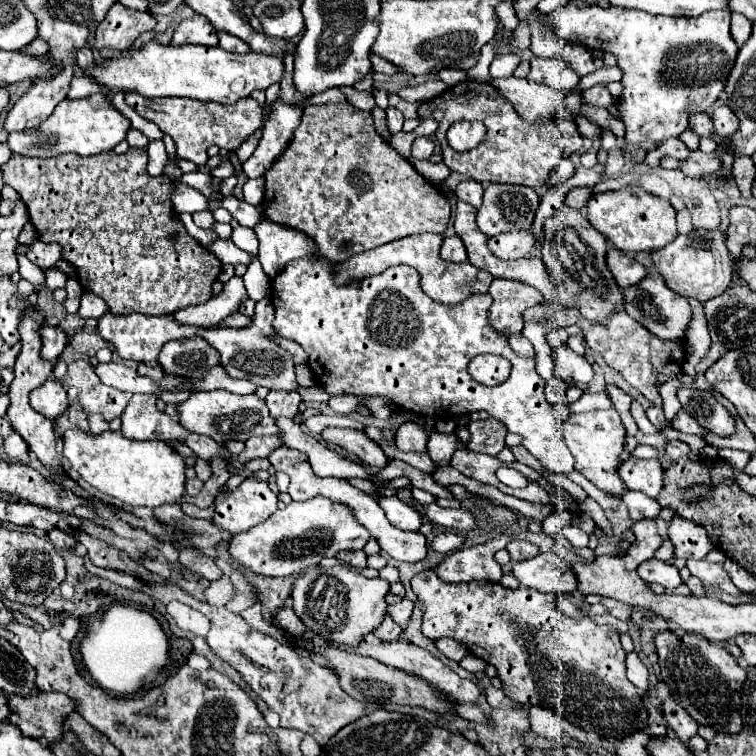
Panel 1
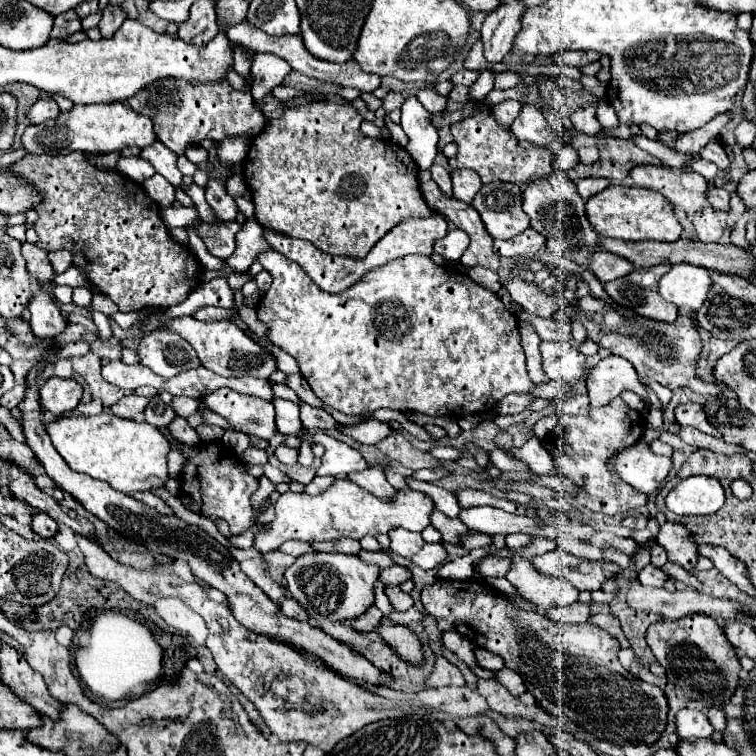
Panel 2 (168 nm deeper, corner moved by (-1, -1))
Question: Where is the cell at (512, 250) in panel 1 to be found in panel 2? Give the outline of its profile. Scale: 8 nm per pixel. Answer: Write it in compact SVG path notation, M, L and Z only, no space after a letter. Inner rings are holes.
M529 227L511 239L505 239L505 241L495 239L493 251L503 257L517 257L517 255L525 255L525 253L537 253L541 249L541 245L545 245L545 237L541 237L541 233L537 233L533 227Z

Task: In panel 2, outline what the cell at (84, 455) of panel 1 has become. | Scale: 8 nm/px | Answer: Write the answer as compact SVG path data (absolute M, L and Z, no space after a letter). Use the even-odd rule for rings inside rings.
M101 413L95 417L73 415L59 417L53 423L45 423L45 429L59 455L77 473L87 473L93 479L105 481L113 489L127 495L131 495L133 491L149 491L155 485L165 485L165 479L169 475L169 443L157 427L145 421L137 423L133 419L121 419L109 413Z

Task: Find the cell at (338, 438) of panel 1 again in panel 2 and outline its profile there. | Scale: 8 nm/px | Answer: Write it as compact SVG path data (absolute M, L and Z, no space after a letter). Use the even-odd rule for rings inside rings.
M301 401L299 411L301 411L301 423L305 429L337 429L335 419L323 409L317 409Z

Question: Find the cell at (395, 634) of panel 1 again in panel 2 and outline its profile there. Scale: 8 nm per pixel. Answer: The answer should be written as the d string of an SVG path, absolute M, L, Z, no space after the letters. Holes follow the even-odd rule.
M371 605L365 613L361 613L361 617L355 617L351 623L347 621L345 625L357 629L359 633L367 633L367 631L375 631L381 619L383 619L383 613L375 605Z

